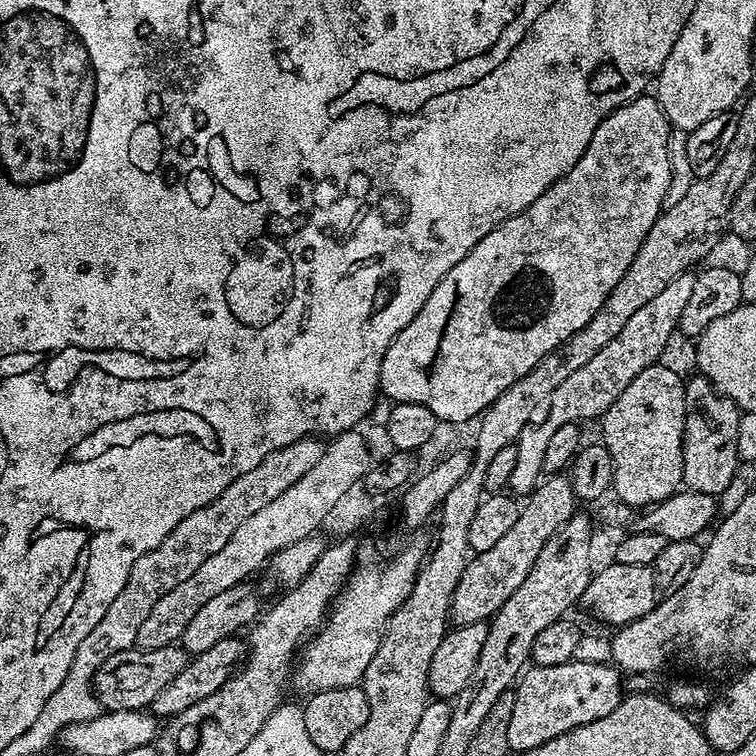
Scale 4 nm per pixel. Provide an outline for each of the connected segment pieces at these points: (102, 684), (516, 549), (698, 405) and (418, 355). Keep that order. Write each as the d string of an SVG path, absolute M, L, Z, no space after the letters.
M179 643L167 644L161 648L131 647L118 654L110 654L102 666L98 666L96 677L92 679L92 691L101 709L109 712L118 710L144 710L182 674L190 659Z
M564 474L549 475L537 484L526 503L521 507L514 527L495 546L490 546L490 550L475 553L469 559L466 570L462 570L462 578L458 578L458 586L454 586L452 595L450 620L453 625L491 621L506 598L510 598L510 594L526 582L526 574L530 574L542 546L546 546L548 539L578 512L578 499L569 477Z
M690 375L684 382L684 397L688 413L684 419L682 442L683 487L689 492L701 492L719 498L738 475L738 422L741 409L727 400L704 376Z
M655 95L635 96L630 102L614 109L598 126L598 130L594 130L594 138L590 138L590 146L586 146L582 158L574 162L569 172L565 172L562 178L558 178L558 182L554 182L550 190L542 194L542 198L534 198L534 202L530 202L526 210L514 214L514 218L490 230L490 234L486 234L486 238L482 238L482 242L478 242L478 246L474 246L474 250L470 250L470 254L466 254L462 262L455 264L444 275L442 282L438 282L438 286L434 286L434 294L426 298L426 306L422 306L422 310L414 314L410 326L406 326L406 330L399 332L394 342L390 342L382 358L379 391L383 395L385 392L390 398L389 401L398 404L414 402L418 406L426 406L426 410L430 410L430 414L434 414L437 421L443 423L444 420L448 424L464 424L472 419L475 421L506 389L514 386L518 378L530 374L530 370L534 370L534 366L538 366L538 362L542 362L546 354L550 354L555 348L561 348L574 334L578 334L578 330L582 330L582 326L586 326L586 322L590 322L590 318L598 314L598 306L606 302L610 290L618 284L619 279L630 266L630 262L634 262L634 254L638 254L638 246L642 246L646 234L650 234L650 226L654 226L654 222L664 208L666 190L670 187L669 131L668 119L662 106L656 101Z

